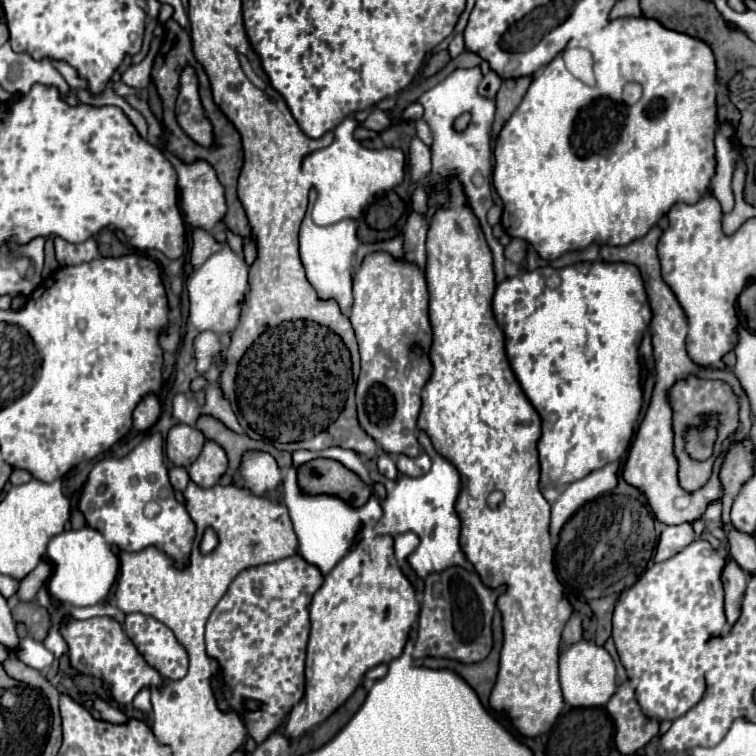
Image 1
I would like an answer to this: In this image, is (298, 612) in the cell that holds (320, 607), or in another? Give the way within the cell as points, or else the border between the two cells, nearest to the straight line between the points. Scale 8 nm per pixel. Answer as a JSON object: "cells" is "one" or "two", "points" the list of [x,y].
{"cells":"two","points":[[304,692],[306,684],[304,673],[306,649],[310,636],[309,606],[313,594],[317,592],[324,582],[324,575]]}

